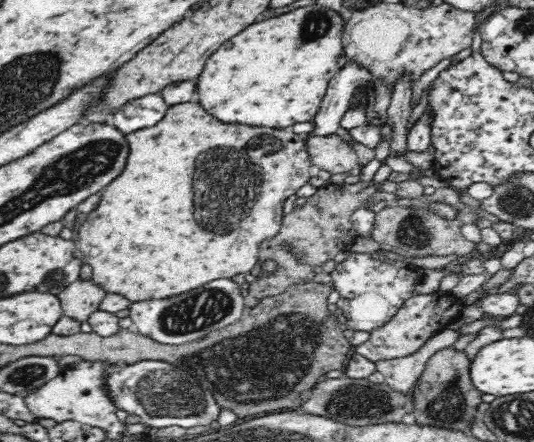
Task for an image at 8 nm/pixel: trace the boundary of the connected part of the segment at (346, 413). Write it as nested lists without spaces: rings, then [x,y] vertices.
[[[348,376],[336,379],[328,379],[312,388],[310,399],[298,409],[298,413],[314,413],[322,417],[330,417],[340,423],[348,425],[380,425],[390,421],[402,421],[406,413],[412,413],[416,409],[412,395],[391,389],[382,377],[370,377],[366,379],[352,379]]]

